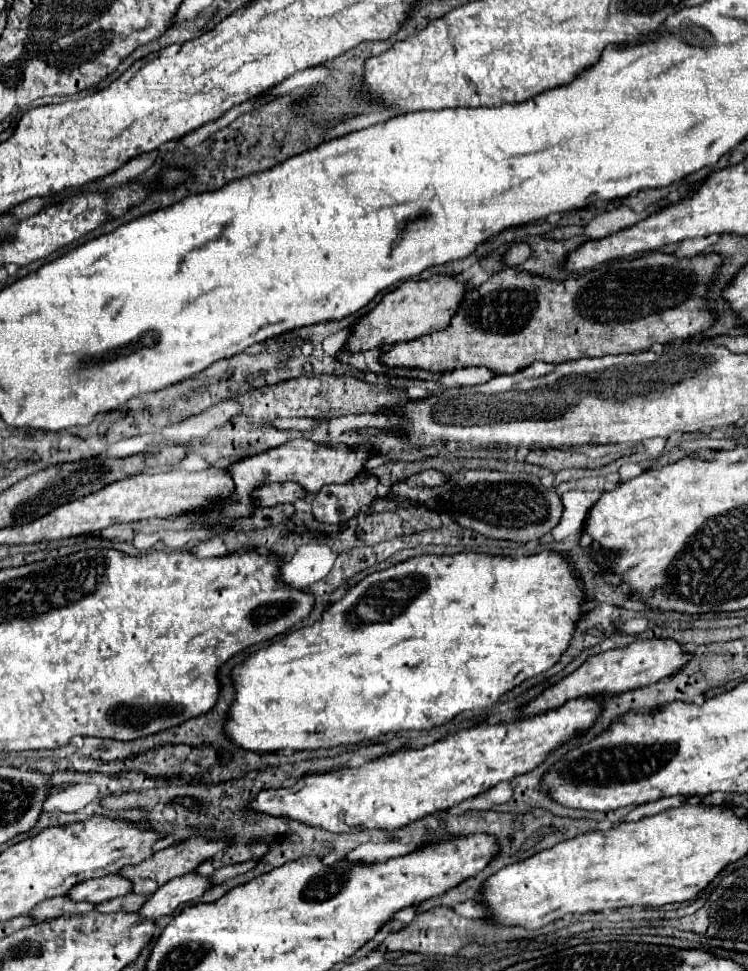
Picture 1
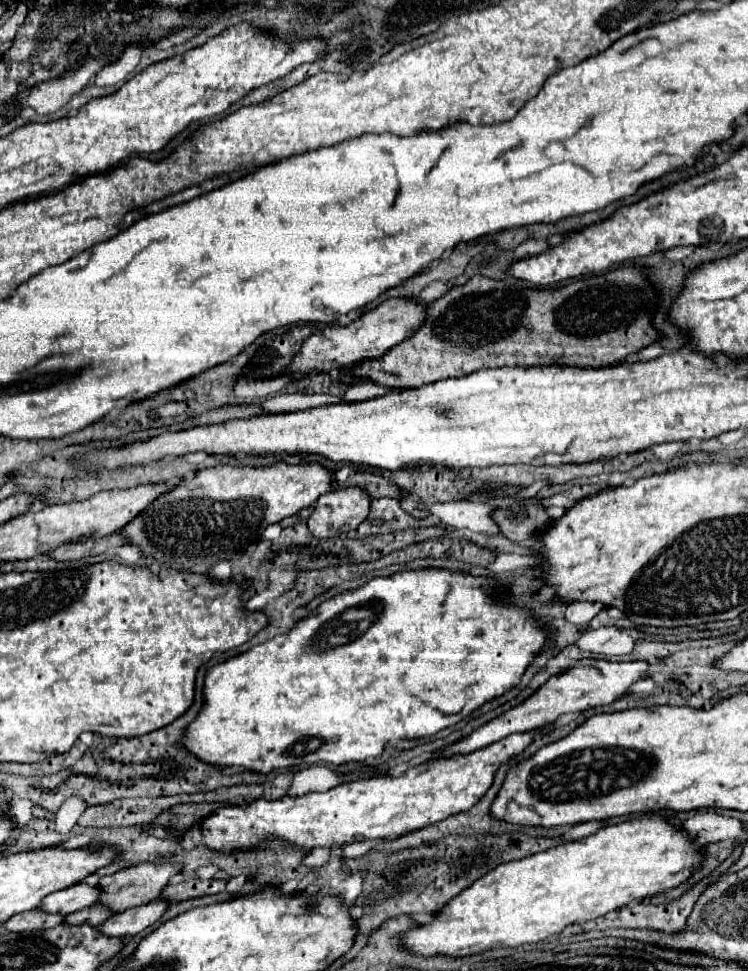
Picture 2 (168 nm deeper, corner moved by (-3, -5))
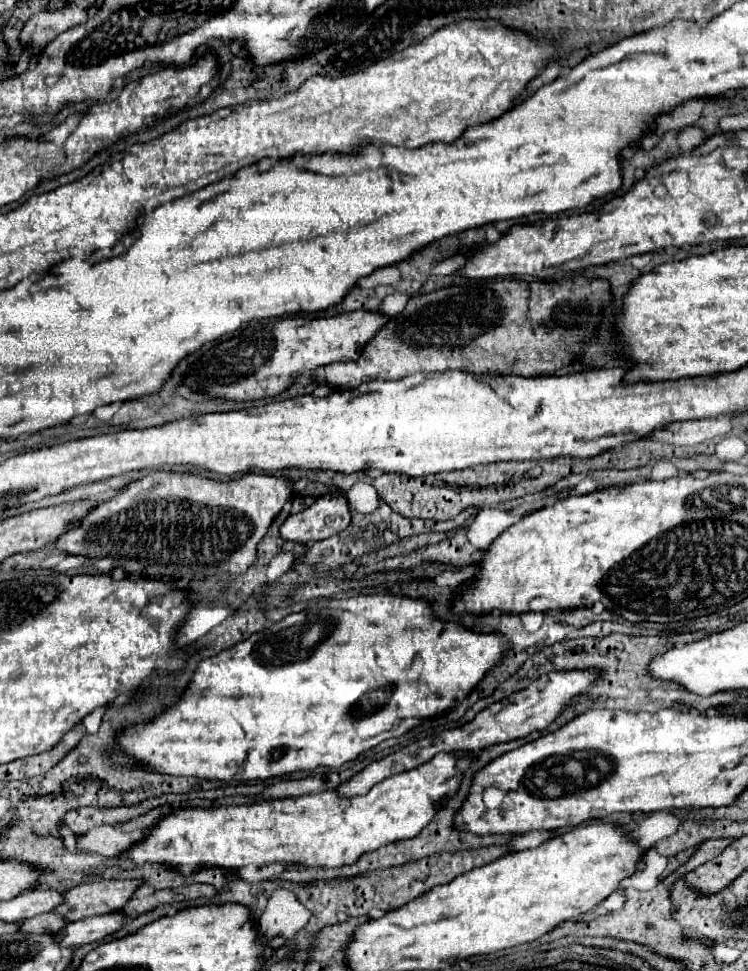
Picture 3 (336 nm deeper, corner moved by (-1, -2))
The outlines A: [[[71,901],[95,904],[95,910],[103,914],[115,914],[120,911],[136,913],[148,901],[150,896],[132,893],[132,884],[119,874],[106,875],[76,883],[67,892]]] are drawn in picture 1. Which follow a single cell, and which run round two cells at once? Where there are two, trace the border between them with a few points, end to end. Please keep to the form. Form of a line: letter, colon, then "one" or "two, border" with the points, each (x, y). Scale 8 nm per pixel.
A: two, border (131, 892), (103, 900), (96, 906)

